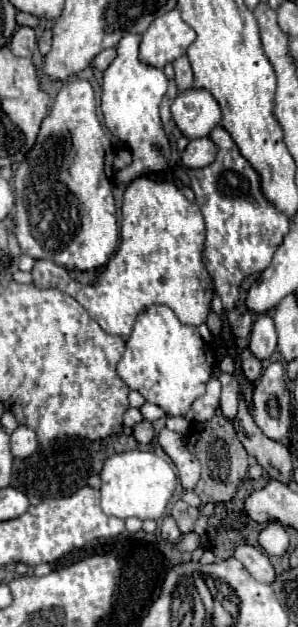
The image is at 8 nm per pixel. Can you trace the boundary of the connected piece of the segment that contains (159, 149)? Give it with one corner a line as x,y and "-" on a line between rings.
126,33
122,41
116,45
116,57
110,67
104,71
102,83
102,113
106,127
122,139
132,151
132,165
118,171
118,179
122,183
130,183
132,179
148,173
148,171
162,171
170,165
170,143
162,131
158,105
168,89
168,79
162,69
146,65
138,57
138,33

